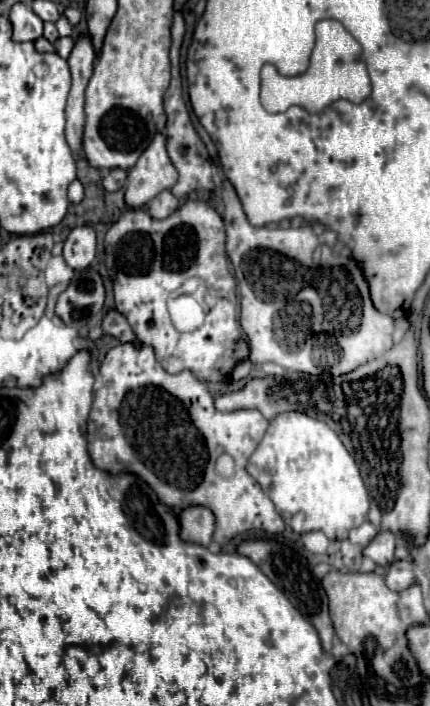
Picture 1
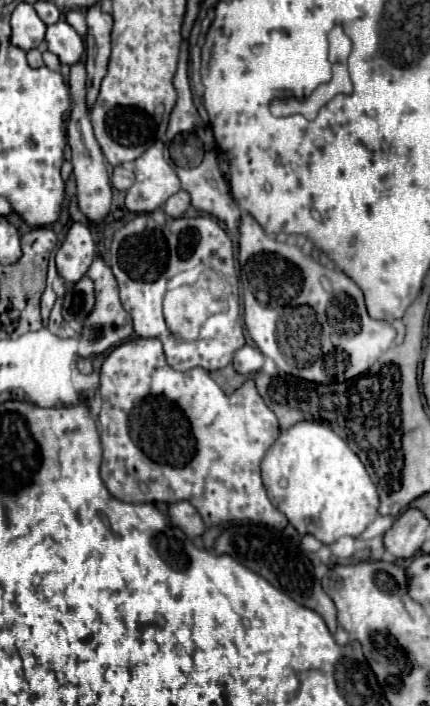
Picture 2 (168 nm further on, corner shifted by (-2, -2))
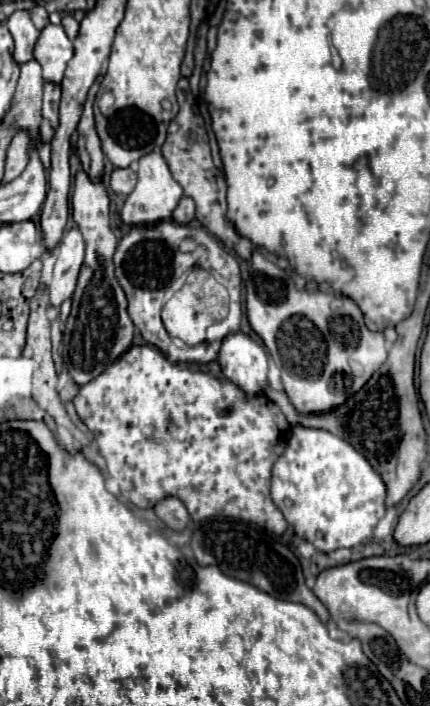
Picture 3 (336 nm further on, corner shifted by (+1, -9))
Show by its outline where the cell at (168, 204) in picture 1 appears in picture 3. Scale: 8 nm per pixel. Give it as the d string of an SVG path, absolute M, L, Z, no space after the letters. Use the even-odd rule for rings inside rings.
M182 198L180 204L176 206L176 210L172 212L172 220L178 224L188 224L194 220L194 202L192 198Z

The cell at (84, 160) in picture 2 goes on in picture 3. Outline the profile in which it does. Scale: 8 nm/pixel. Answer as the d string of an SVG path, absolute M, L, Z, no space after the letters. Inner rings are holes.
M82 168L74 180L74 194L72 194L72 216L78 224L84 242L86 242L86 258L80 270L78 286L72 296L72 312L66 320L66 332L62 342L62 358L66 368L76 384L84 386L98 374L102 374L116 358L120 358L132 338L134 338L134 324L126 312L126 296L114 276L112 256L116 250L116 236L110 230L108 210L110 198L102 182L94 182Z

